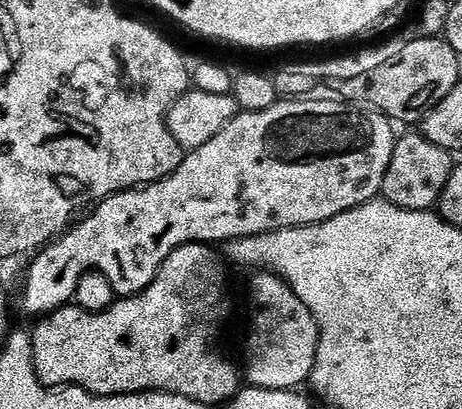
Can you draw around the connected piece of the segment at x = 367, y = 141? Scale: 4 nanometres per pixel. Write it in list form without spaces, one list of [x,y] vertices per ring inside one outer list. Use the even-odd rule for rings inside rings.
[[[332,96],[324,97],[328,98],[304,98],[301,102],[278,100],[274,105],[262,112],[241,112],[237,114],[234,120],[230,120],[230,124],[226,124],[226,128],[222,128],[222,132],[218,132],[218,136],[214,136],[214,140],[202,144],[202,148],[185,153],[182,164],[170,176],[166,176],[157,182],[141,185],[134,190],[123,190],[120,194],[112,194],[103,199],[93,209],[97,210],[81,226],[73,225],[71,229],[61,233],[55,241],[43,247],[31,259],[31,261],[33,260],[32,267],[29,268],[28,279],[24,282],[25,312],[36,314],[35,316],[43,316],[52,313],[53,310],[60,309],[62,306],[69,305],[75,299],[78,280],[82,280],[82,276],[91,269],[104,274],[106,280],[110,280],[110,284],[120,298],[129,298],[131,294],[141,294],[150,285],[154,280],[154,276],[158,276],[160,265],[168,259],[170,252],[174,252],[191,242],[203,242],[205,244],[217,244],[216,242],[220,242],[220,244],[227,244],[235,238],[249,238],[255,234],[274,234],[278,230],[291,230],[297,226],[313,226],[319,222],[330,220],[342,212],[350,212],[362,204],[373,201],[380,194],[382,180],[386,176],[386,168],[390,168],[391,156],[396,147],[398,134],[397,131],[392,131],[394,123],[381,110],[365,108],[363,105],[353,104],[348,100],[337,100]]]

